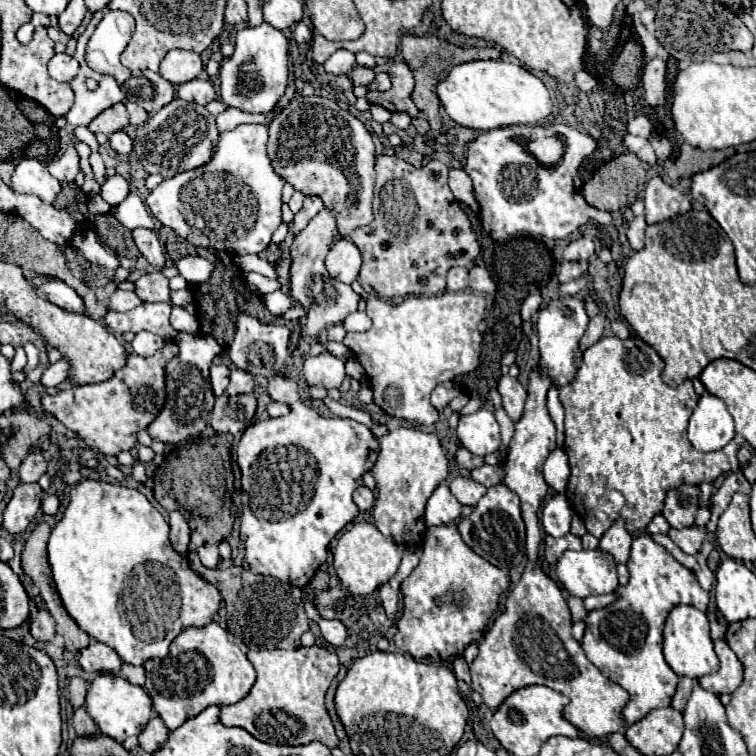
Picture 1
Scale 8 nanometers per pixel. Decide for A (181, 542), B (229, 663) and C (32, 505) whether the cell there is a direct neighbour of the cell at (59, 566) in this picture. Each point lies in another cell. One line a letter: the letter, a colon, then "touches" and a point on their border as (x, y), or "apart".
A: touches (171, 544)
B: touches (175, 638)
C: apart

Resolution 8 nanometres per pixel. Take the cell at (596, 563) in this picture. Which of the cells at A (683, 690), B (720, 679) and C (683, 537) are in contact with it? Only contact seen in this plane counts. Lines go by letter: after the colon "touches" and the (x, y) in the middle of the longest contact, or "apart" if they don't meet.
A: apart
B: apart
C: apart

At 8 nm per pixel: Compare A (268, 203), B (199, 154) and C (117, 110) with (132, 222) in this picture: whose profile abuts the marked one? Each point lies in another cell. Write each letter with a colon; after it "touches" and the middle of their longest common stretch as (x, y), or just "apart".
A: touches (149, 210)
B: apart
C: apart

